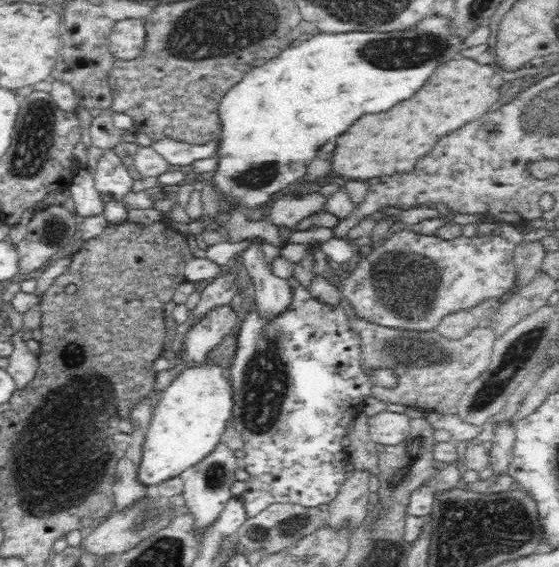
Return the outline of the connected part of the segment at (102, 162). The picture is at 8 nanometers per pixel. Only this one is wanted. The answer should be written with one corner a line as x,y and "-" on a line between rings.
113,148
108,150
101,155
93,173
94,187
99,196
121,201
126,196
133,196
135,177
131,175
131,169
121,161
117,151

